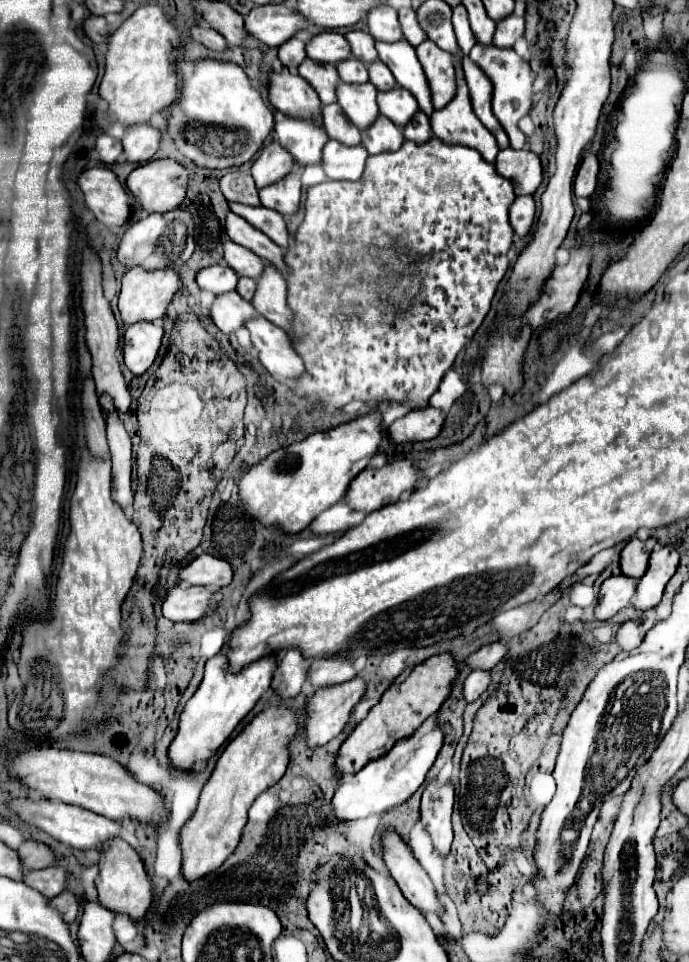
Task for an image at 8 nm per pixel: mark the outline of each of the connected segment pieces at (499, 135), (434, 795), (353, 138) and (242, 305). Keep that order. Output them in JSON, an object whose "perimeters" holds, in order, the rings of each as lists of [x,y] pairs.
{"perimeters":[[[[463,56],[463,70],[465,70],[465,78],[467,78],[467,86],[471,92],[471,102],[473,102],[473,110],[477,114],[477,118],[497,138],[499,148],[509,148],[509,138],[507,138],[503,126],[499,124],[499,120],[491,112],[491,92],[493,92],[491,80],[467,56]]],[[[433,780],[421,800],[421,822],[431,836],[433,850],[439,856],[449,854],[453,830],[451,830],[451,812],[453,812],[453,786],[447,782],[437,786]]],[[[339,104],[323,106],[321,114],[323,114],[323,128],[327,130],[331,140],[337,140],[347,146],[357,146],[361,142],[361,130],[345,118]]],[[[225,292],[225,296],[215,296],[215,302],[209,312],[215,326],[225,334],[233,334],[245,324],[245,320],[259,316],[257,310],[237,292]]]]}

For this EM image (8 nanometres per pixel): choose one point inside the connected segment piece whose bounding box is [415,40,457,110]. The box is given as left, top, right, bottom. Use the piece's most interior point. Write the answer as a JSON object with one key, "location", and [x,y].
{"location":[439,69]}

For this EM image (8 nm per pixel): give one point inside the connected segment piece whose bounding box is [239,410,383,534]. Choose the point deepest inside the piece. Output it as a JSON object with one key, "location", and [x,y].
{"location":[287,489]}

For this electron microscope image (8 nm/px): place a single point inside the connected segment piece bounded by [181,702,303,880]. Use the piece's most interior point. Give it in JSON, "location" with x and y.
{"location":[256,758]}

